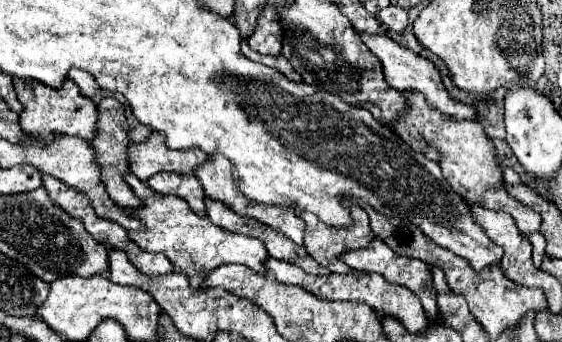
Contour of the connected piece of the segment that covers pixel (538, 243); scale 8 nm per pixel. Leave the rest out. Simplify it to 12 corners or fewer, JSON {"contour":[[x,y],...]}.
{"contour":[[523,233],[533,247],[533,265],[539,269],[545,239],[541,233]]}

